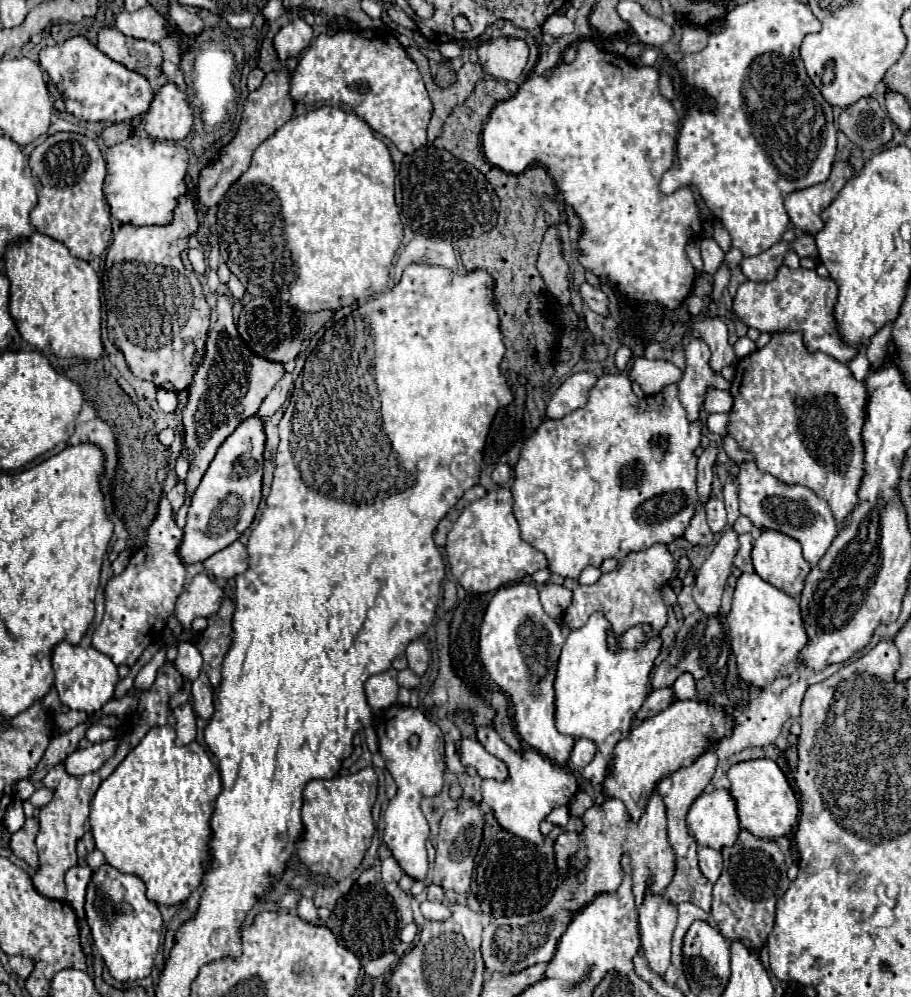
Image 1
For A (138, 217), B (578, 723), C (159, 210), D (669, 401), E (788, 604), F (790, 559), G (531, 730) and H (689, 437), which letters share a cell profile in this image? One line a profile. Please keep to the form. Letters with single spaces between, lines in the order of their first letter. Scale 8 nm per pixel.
A C
B
D H
E
F
G

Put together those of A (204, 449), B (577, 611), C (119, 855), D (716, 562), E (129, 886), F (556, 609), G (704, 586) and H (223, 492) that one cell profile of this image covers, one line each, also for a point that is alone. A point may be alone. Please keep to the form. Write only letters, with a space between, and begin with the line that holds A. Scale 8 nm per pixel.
A
B
C
D G
E
F
H

